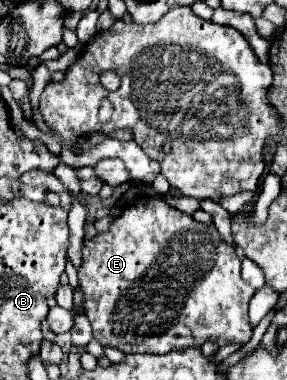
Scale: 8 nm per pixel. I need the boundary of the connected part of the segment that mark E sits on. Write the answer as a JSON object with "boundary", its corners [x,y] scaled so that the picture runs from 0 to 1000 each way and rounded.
{"boundary":[[[491,516],[477,521],[456,542],[443,542],[387,589],[387,600],[359,616],[324,621],[317,632],[296,632],[289,642],[289,695],[275,700],[275,758],[289,768],[289,805],[282,821],[310,837],[317,858],[324,858],[324,889],[338,900],[352,900],[359,911],[387,911],[408,916],[436,932],[589,932],[603,921],[638,921],[638,916],[693,916],[714,900],[742,900],[763,916],[791,911],[791,905],[861,905],[882,884],[882,863],[861,832],[861,811],[868,811],[868,789],[882,779],[882,758],[868,747],[847,742],[840,732],[840,679],[819,668],[812,653],[798,653],[749,595],[714,595],[679,584],[659,563],[589,542],[582,532],[568,532],[554,516]]]}

